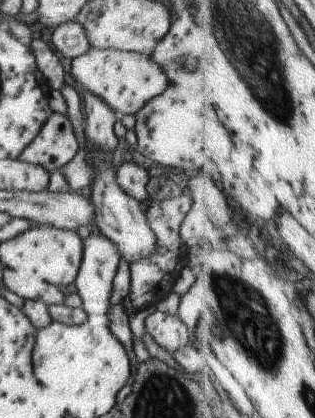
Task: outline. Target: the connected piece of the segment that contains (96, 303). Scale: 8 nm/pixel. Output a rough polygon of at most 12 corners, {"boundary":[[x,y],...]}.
{"boundary":[[100,233],[82,242],[74,278],[92,327],[106,327],[119,255]]}

